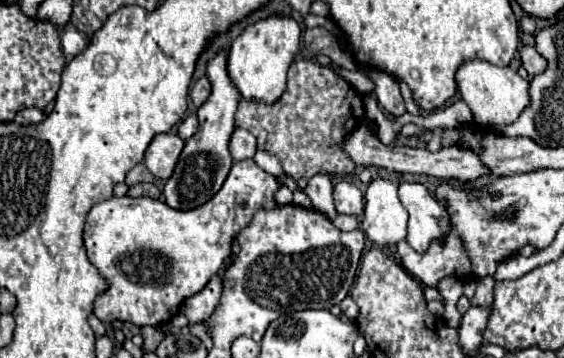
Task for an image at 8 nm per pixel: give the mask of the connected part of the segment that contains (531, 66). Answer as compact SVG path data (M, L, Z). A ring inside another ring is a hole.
M522 46L520 50L520 60L522 60L522 66L526 68L528 76L532 78L534 74L540 74L544 68L546 68L546 60L536 52L534 46Z

